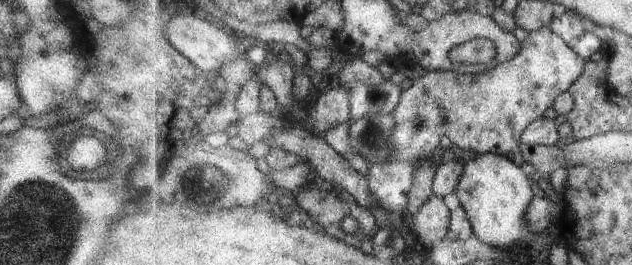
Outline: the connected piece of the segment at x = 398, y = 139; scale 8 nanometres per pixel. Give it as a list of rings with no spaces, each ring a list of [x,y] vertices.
[[[551,28],[531,30],[522,41],[522,48],[513,59],[496,65],[480,74],[462,74],[453,70],[435,70],[415,81],[401,96],[399,105],[392,113],[396,121],[392,131],[395,151],[386,162],[371,164],[367,179],[375,203],[389,212],[397,221],[407,216],[410,189],[414,185],[414,173],[419,160],[439,153],[443,136],[465,151],[474,153],[498,153],[521,165],[523,132],[536,120],[550,114],[554,101],[570,89],[586,67],[584,60],[574,48],[559,37]]]

